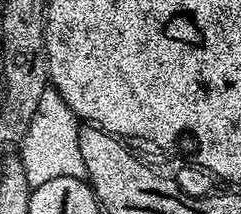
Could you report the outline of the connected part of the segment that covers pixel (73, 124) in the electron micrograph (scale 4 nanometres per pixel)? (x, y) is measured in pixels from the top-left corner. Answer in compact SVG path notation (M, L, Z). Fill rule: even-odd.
M49 86L45 94L41 94L41 103L37 105L37 114L33 114L33 122L29 122L29 130L25 130L17 145L17 159L25 166L25 178L33 182L33 190L39 188L41 182L49 182L52 178L87 179L85 158L81 158L80 127L79 117L69 110L65 98L61 98L56 88ZM63 158L67 168L63 168Z

